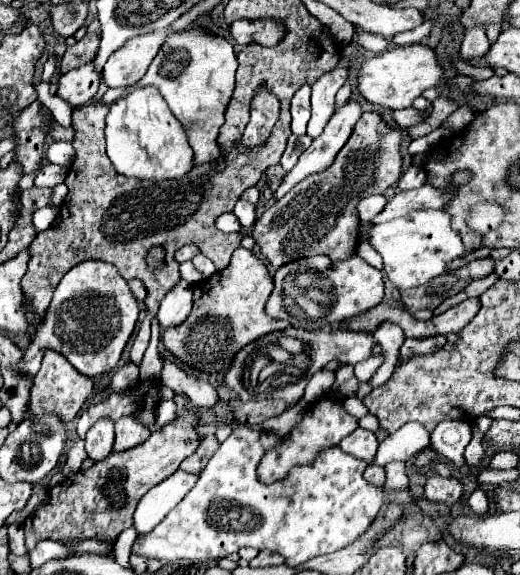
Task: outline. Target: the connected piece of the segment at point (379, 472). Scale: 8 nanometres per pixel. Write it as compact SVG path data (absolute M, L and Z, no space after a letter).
M369 465L365 469L365 479L373 485L383 485L385 483L385 467L379 465Z

